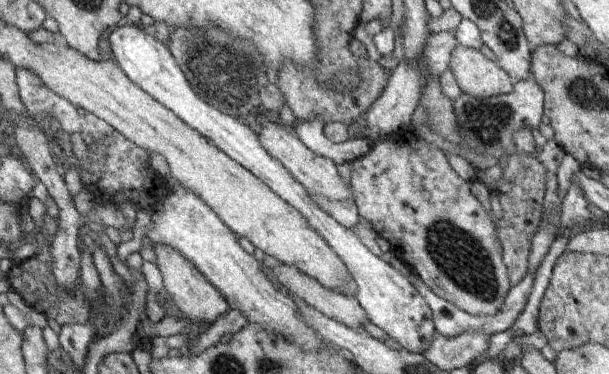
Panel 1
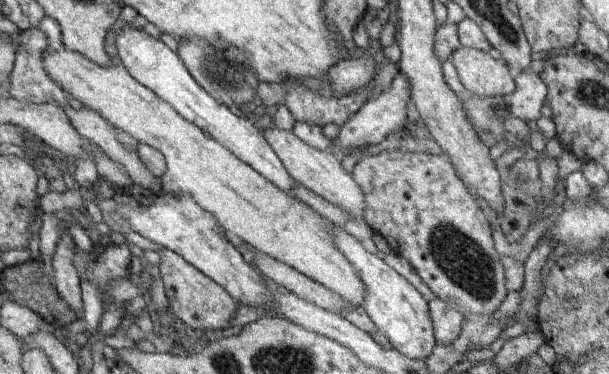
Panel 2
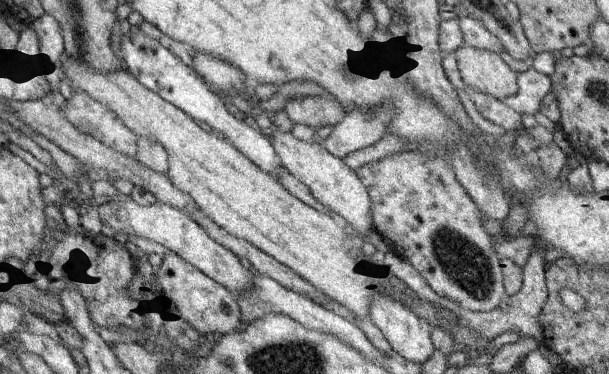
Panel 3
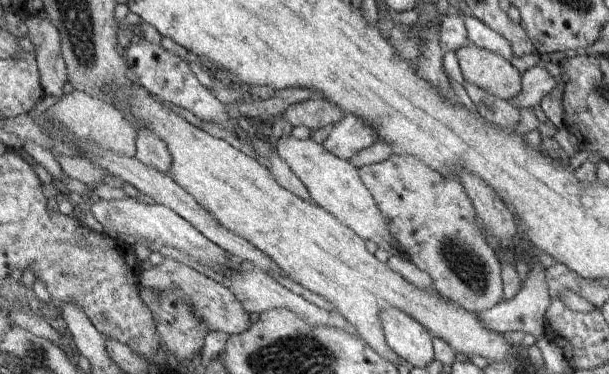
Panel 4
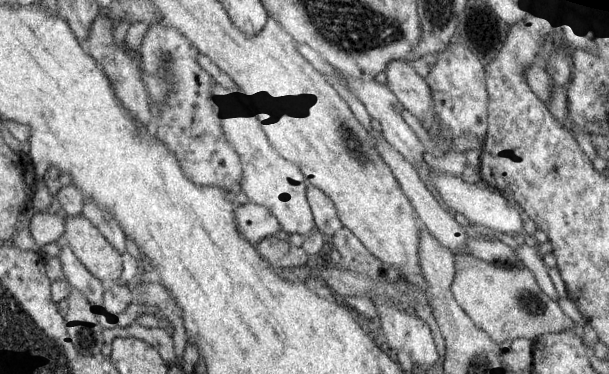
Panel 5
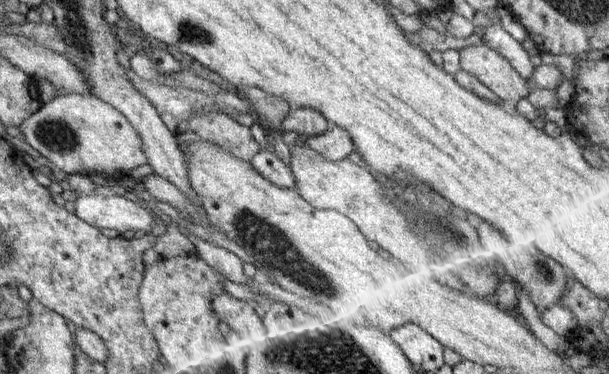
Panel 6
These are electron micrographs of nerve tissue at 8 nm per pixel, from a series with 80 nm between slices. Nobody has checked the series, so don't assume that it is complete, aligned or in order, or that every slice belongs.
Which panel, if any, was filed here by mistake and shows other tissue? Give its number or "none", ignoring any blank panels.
none

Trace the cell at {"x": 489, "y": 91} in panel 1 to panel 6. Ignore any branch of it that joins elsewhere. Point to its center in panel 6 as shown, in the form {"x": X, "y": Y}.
{"x": 483, "y": 61}

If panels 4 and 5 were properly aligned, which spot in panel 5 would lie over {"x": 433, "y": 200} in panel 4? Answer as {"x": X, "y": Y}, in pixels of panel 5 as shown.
{"x": 184, "y": 140}

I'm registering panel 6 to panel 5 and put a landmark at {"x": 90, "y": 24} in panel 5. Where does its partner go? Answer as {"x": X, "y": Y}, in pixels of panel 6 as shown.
{"x": 558, "y": 286}

